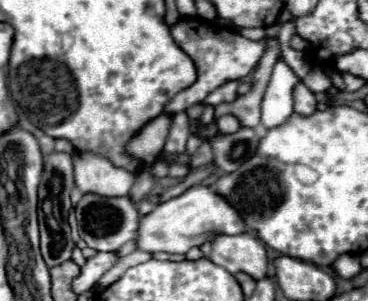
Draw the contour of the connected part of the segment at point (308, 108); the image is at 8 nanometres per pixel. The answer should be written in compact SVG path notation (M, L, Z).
M298 83L294 89L294 111L302 117L308 117L316 111L316 97L304 83Z

